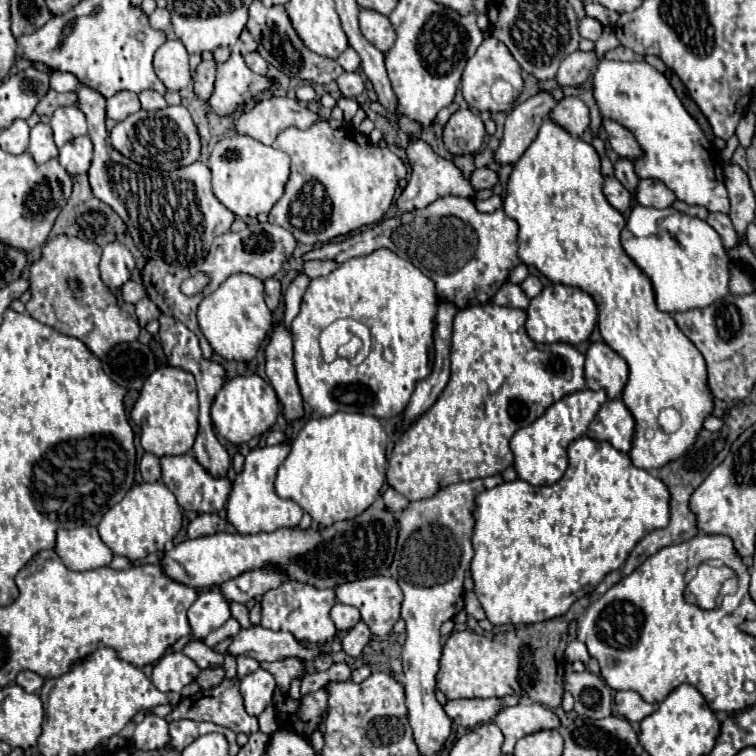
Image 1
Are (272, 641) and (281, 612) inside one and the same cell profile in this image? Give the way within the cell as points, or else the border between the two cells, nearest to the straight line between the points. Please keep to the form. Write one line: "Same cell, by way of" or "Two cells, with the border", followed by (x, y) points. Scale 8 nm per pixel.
Two cells, with the border (261, 625), (274, 632), (289, 632), (292, 636), (296, 637), (296, 640), (302, 643)

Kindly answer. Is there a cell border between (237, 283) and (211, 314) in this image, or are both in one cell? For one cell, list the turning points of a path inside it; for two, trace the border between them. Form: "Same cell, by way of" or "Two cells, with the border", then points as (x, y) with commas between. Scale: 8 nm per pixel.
Same cell, by way of (237, 303)

